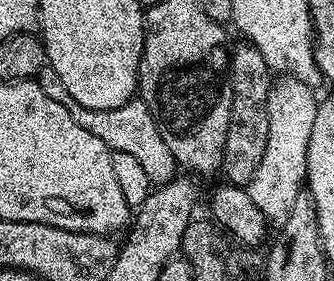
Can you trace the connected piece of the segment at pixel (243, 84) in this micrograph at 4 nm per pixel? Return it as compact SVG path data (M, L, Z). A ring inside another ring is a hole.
M242 44L243 46L233 46L229 59L229 79L231 80L231 124L227 128L227 144L223 152L223 164L221 170L226 174L228 181L234 186L248 187L250 180L255 176L255 168L259 168L259 163L263 160L263 152L267 152L267 132L269 131L269 113L267 104L269 103L269 93L275 81L274 71L267 64L267 60L260 55L259 48Z

